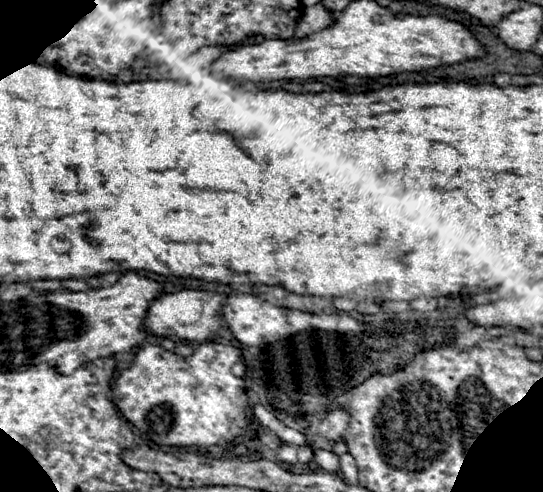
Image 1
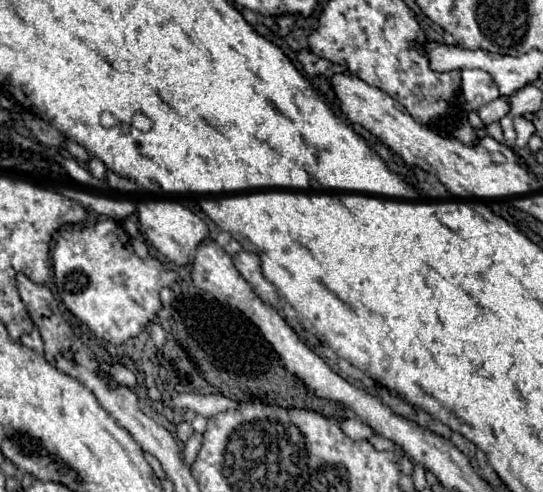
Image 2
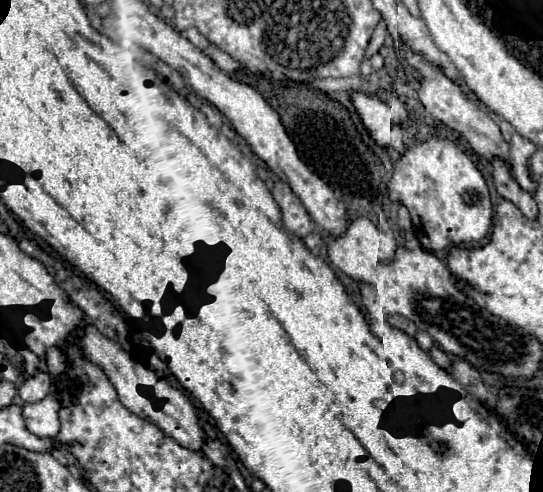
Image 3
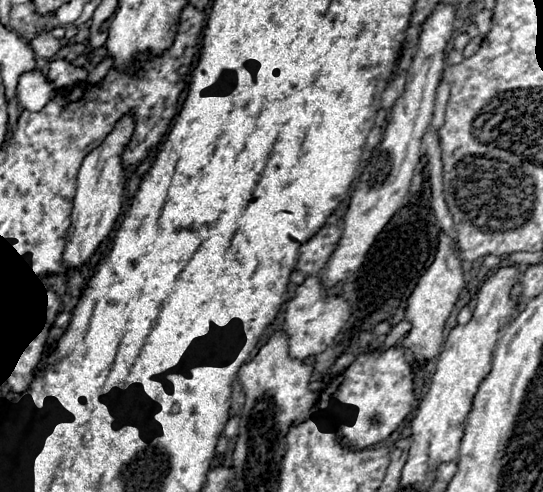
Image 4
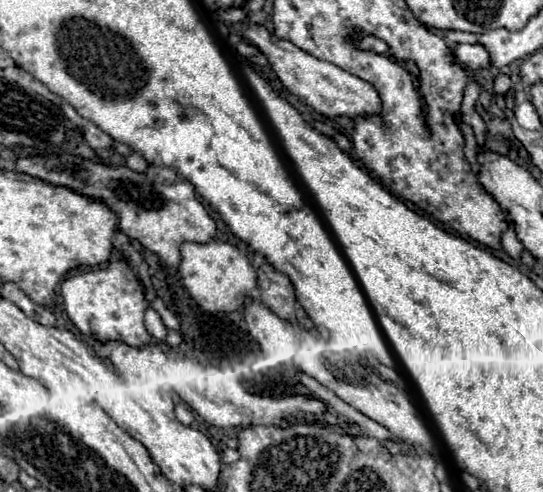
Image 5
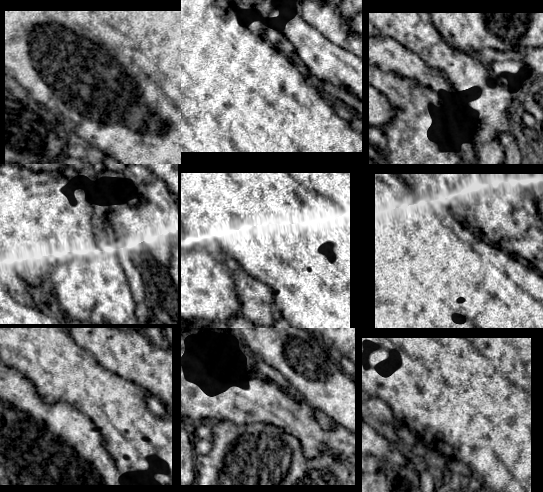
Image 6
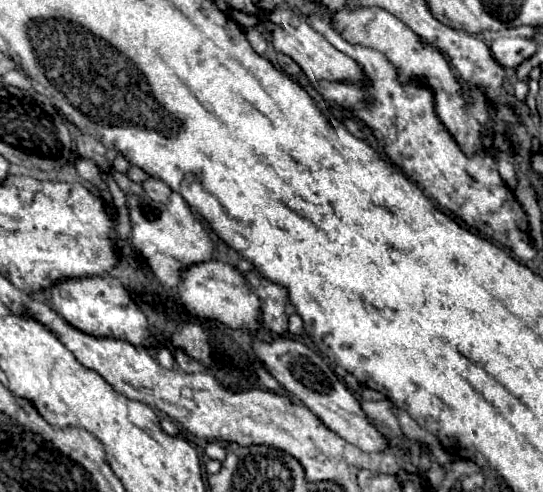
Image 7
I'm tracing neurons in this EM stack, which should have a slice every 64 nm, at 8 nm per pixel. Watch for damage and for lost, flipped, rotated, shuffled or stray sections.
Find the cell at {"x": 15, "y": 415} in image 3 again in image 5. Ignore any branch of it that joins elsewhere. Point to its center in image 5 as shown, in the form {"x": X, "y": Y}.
{"x": 507, "y": 47}

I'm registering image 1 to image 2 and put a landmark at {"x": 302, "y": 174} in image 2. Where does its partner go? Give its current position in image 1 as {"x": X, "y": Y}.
{"x": 246, "y": 162}

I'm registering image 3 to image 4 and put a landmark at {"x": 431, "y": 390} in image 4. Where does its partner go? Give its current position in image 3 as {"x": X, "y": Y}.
{"x": 465, "y": 139}

